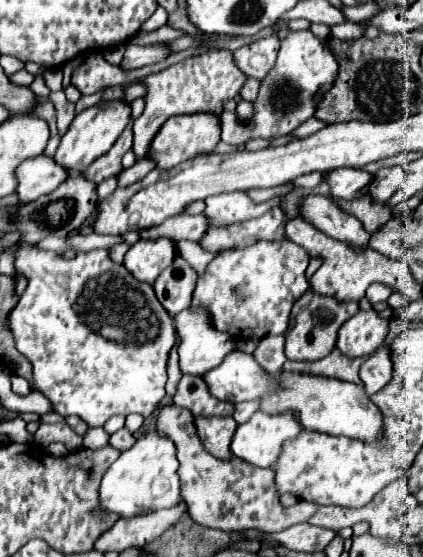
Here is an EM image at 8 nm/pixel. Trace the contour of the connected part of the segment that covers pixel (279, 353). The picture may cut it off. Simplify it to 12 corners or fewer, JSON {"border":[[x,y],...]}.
{"border":[[264,336],[252,356],[272,374],[288,360],[284,336]]}

